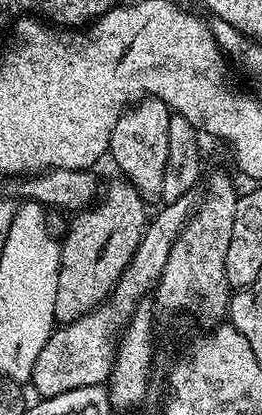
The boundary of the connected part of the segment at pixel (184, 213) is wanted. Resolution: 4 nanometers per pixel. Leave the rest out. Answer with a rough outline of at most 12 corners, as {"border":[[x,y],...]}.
{"border":[[192,194],[148,220],[113,292],[51,333],[41,399],[99,387],[115,333],[152,292],[195,210]]}

